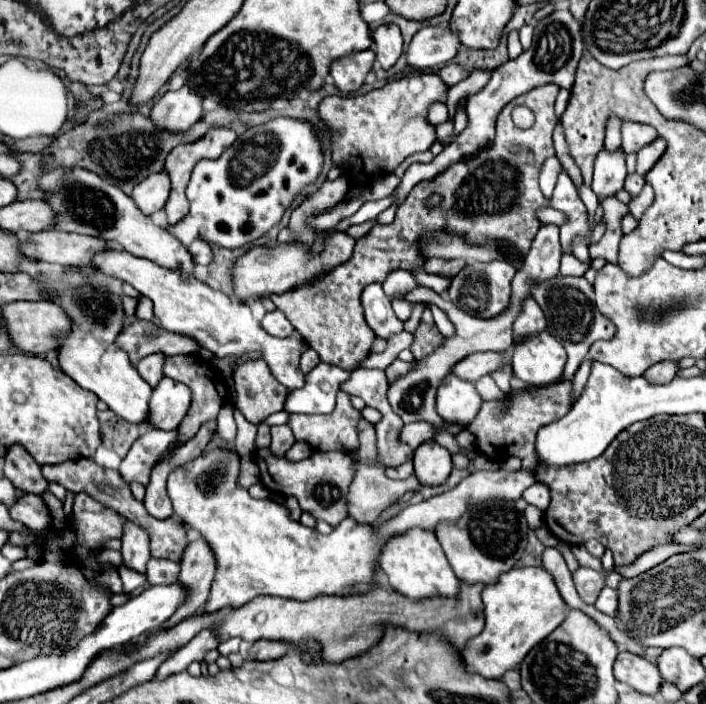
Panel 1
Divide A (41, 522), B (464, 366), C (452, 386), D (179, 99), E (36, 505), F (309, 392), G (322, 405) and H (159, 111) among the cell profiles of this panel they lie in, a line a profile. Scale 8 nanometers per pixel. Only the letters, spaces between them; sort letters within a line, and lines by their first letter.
A E
B
C
D H
F G

